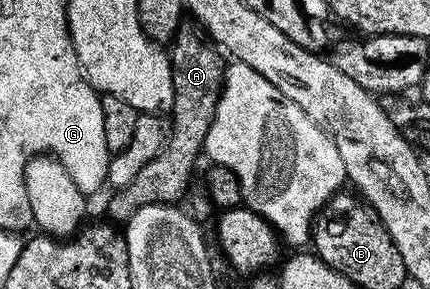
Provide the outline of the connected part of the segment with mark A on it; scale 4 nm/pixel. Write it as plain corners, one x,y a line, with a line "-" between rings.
189,23
178,27
178,36
169,50
172,67
172,103
168,110
168,136
162,150
140,168
132,183
119,188
110,201
109,220
114,223
126,223
136,211
148,204
173,205
181,202
191,188
190,176
194,173
194,164
198,156
203,156
208,139
208,131
212,127
212,119
216,115
218,96
222,93
224,76
223,54
217,48
206,49
206,45
194,34

